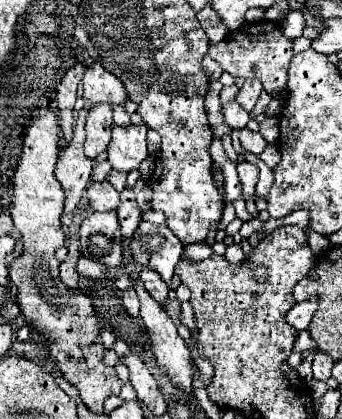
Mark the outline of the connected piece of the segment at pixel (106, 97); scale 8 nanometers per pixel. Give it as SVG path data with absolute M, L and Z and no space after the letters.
M98 62L86 68L82 86L84 86L82 94L84 100L92 104L124 104L128 100L124 84L110 72L106 72Z

